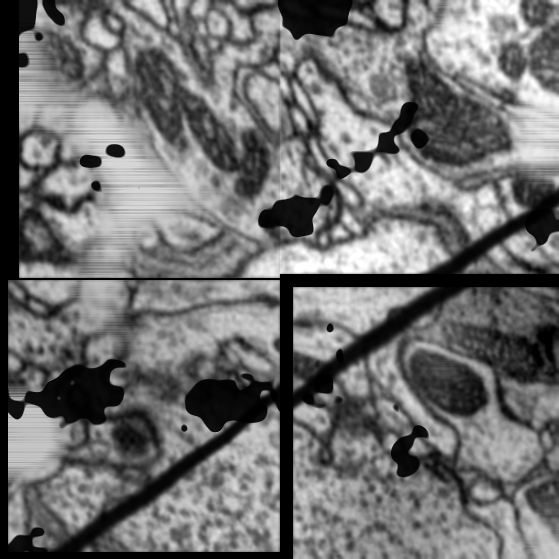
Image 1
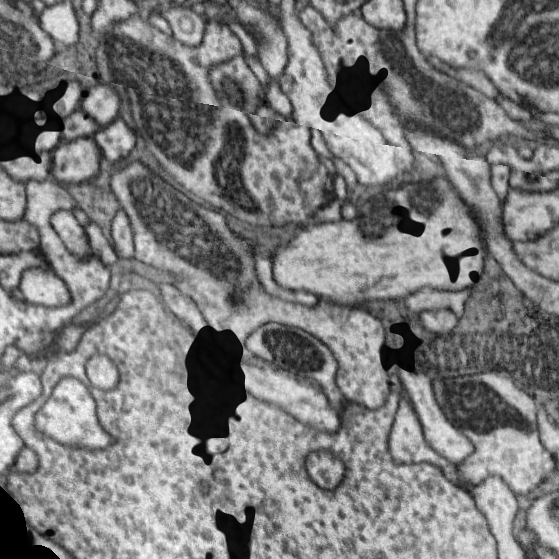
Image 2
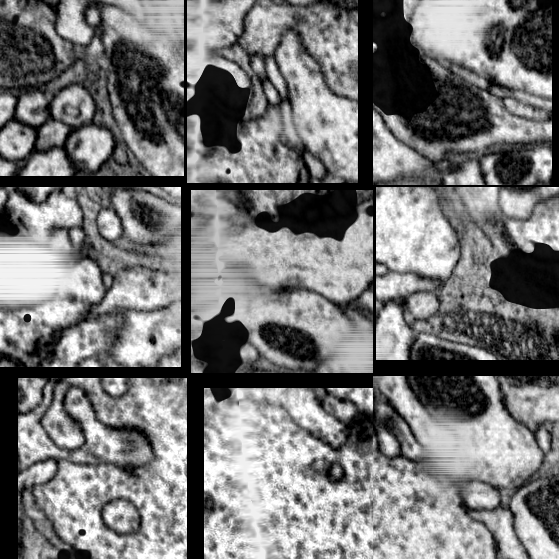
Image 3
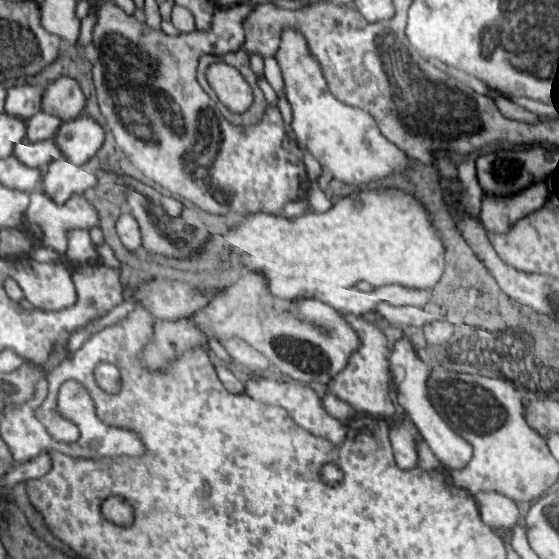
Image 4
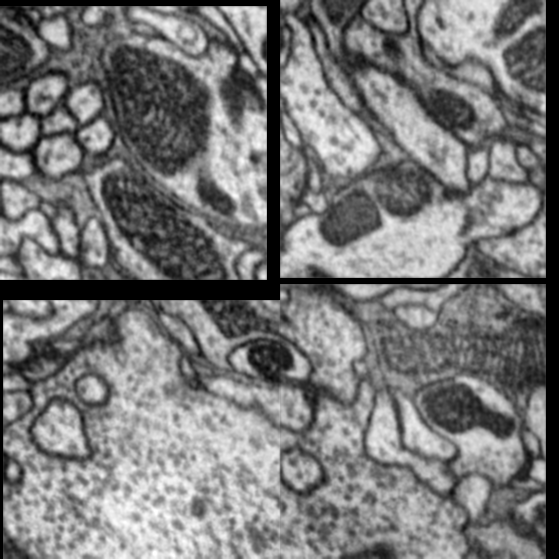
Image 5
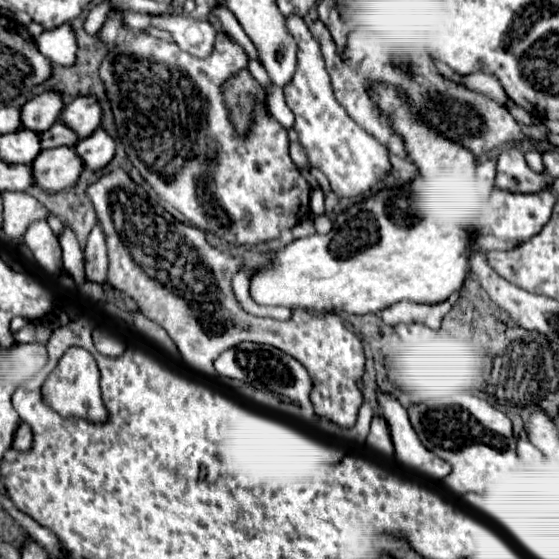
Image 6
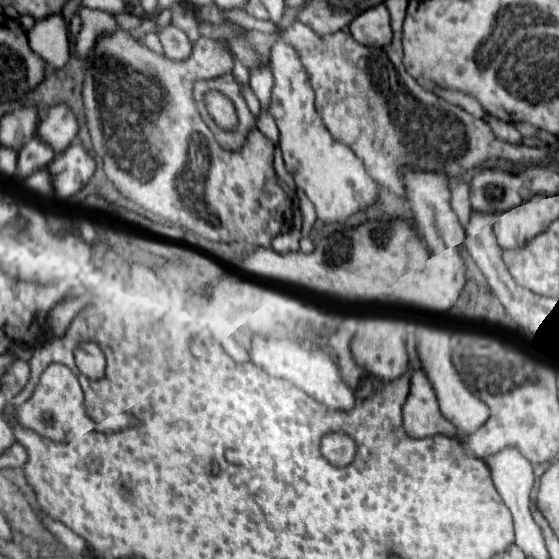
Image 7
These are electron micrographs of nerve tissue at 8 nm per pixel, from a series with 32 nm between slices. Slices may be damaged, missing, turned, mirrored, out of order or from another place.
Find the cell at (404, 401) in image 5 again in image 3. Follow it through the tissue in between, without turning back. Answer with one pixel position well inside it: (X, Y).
(392, 338)

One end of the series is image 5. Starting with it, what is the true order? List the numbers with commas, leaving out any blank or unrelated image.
5, 6, 2, 7, 4, 3, 1

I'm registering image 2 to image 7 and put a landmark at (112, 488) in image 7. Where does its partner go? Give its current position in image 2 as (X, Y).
(101, 505)

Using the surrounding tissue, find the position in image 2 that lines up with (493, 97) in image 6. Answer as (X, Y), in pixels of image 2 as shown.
(484, 89)

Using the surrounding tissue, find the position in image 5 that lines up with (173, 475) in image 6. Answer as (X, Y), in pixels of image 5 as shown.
(168, 508)

